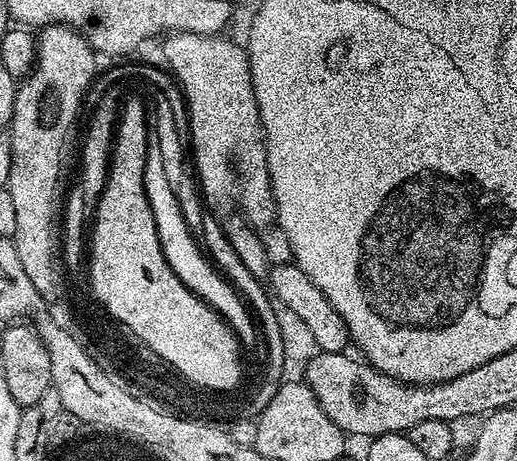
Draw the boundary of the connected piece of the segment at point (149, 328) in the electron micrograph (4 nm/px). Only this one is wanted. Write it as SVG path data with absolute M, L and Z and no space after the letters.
M137 98L126 102L124 99L117 116L117 132L113 135L109 175L91 222L93 255L87 258L88 281L116 318L125 318L125 323L133 326L133 331L141 334L150 348L181 366L190 380L205 382L207 388L225 388L229 380L235 379L237 362L243 358L243 352L234 349L237 337L224 318L181 283L163 256L155 216L143 188L149 133L151 118L146 103L144 106Z

